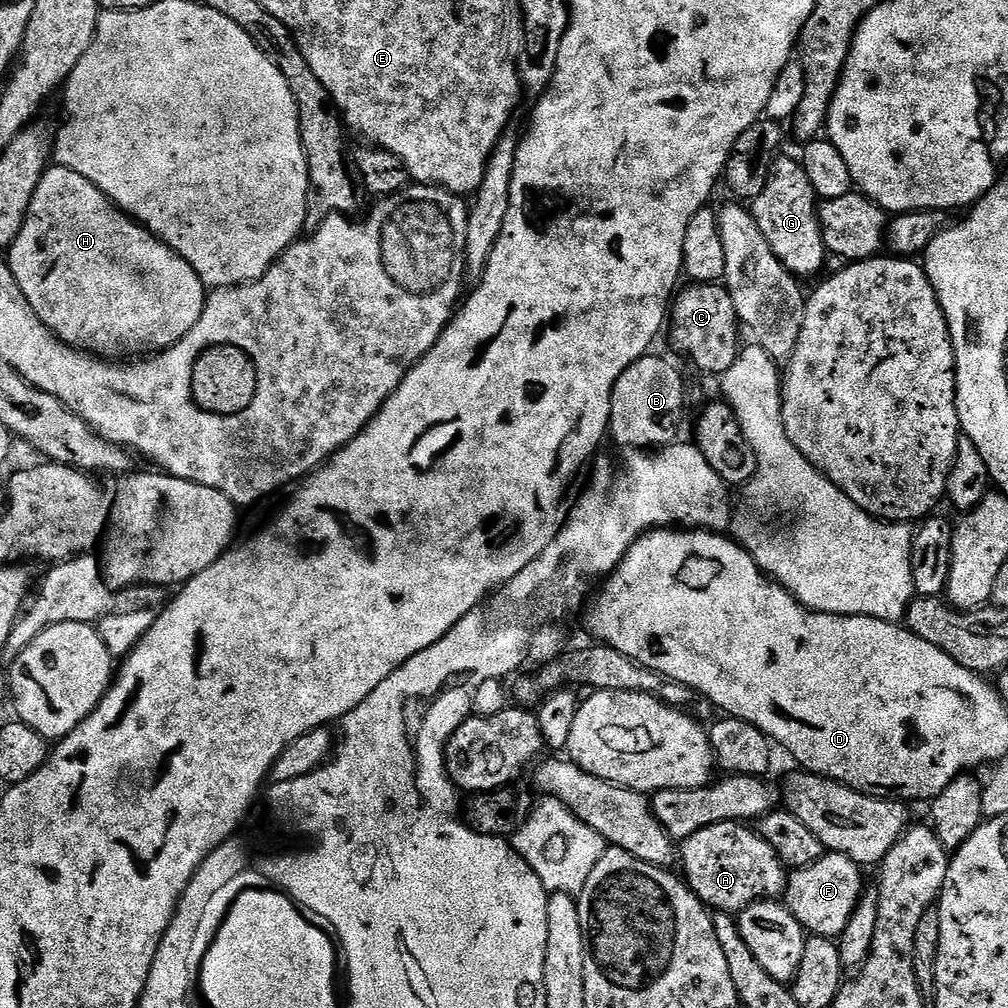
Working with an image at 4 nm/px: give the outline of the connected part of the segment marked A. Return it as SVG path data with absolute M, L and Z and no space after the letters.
M727 820L706 826L678 848L678 864L684 867L683 879L692 893L709 909L739 914L758 900L780 898L785 895L789 873L780 855L747 823Z

